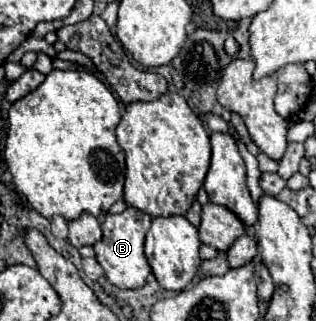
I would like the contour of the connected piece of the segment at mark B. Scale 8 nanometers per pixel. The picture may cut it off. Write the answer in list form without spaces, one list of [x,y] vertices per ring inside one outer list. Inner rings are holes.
[[[128,206],[124,212],[120,214],[106,214],[106,218],[102,220],[102,240],[94,246],[96,250],[96,258],[100,262],[100,266],[104,268],[104,274],[108,278],[110,284],[118,286],[118,288],[142,288],[146,284],[148,274],[152,272],[146,256],[144,256],[144,236],[150,228],[152,216],[148,216],[146,212]]]

